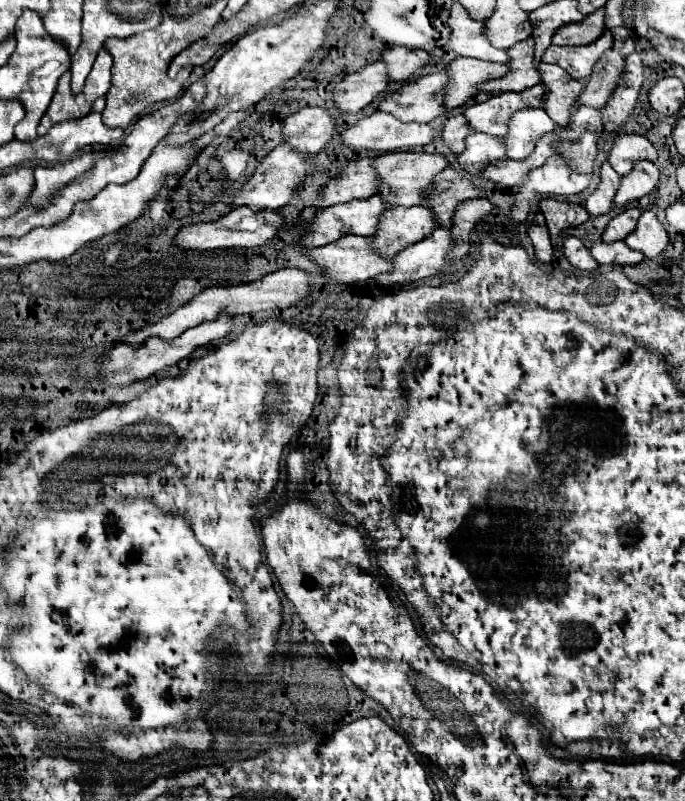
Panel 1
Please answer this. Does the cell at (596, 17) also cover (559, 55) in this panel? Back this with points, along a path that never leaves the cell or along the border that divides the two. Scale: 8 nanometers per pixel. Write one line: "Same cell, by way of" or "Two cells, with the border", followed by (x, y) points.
Two cells, with the border (551, 45), (584, 47), (588, 44), (592, 44), (592, 42), (595, 42), (596, 40), (599, 40), (600, 36), (605, 32), (605, 30)

